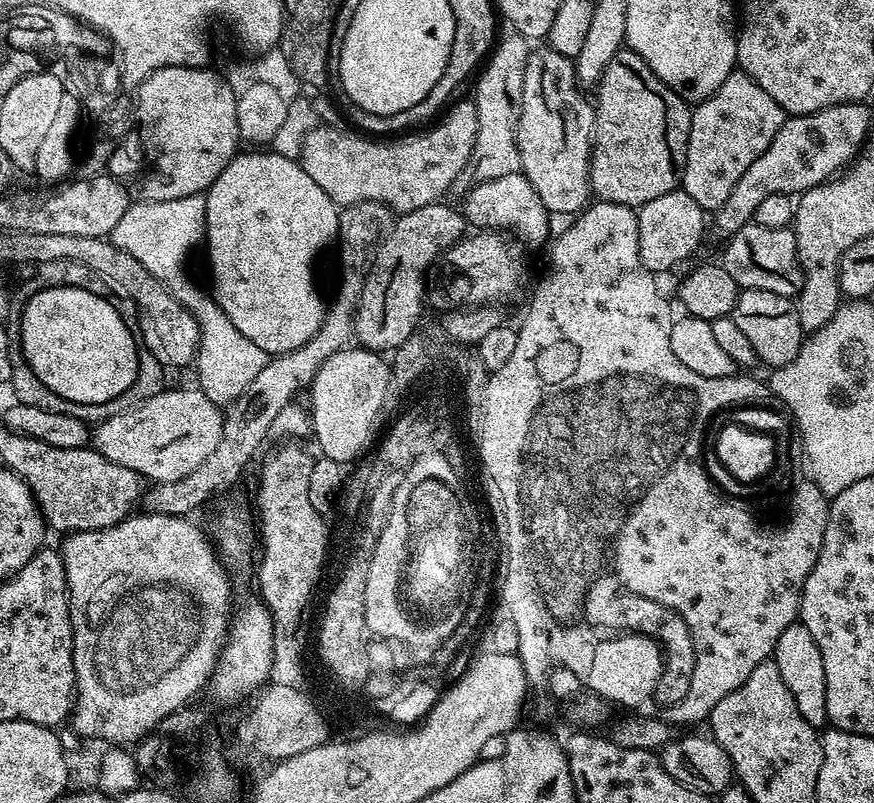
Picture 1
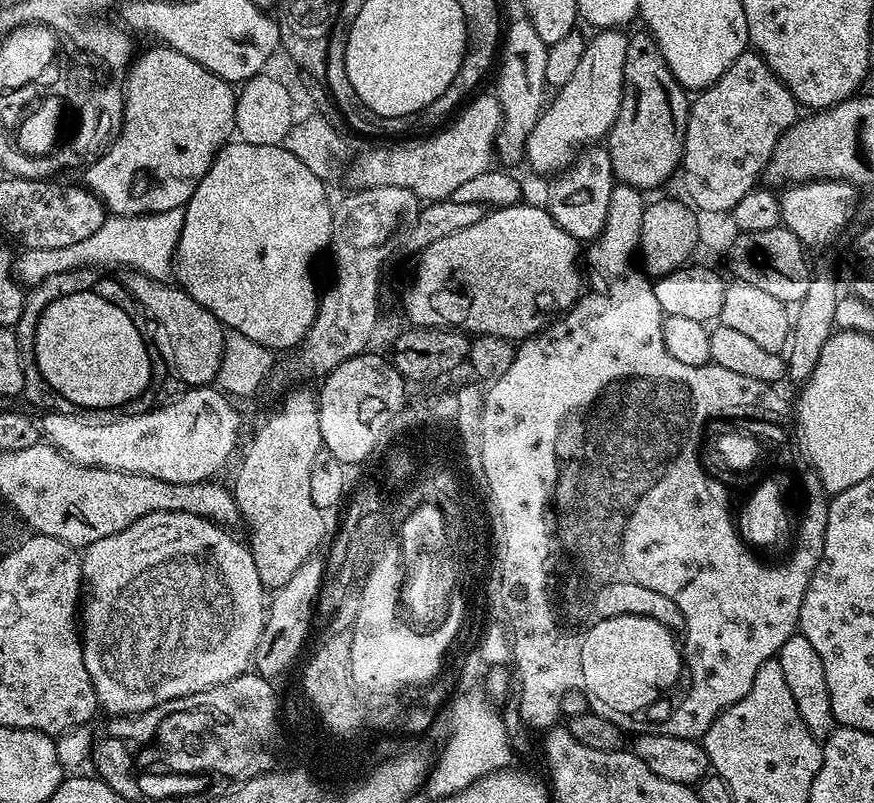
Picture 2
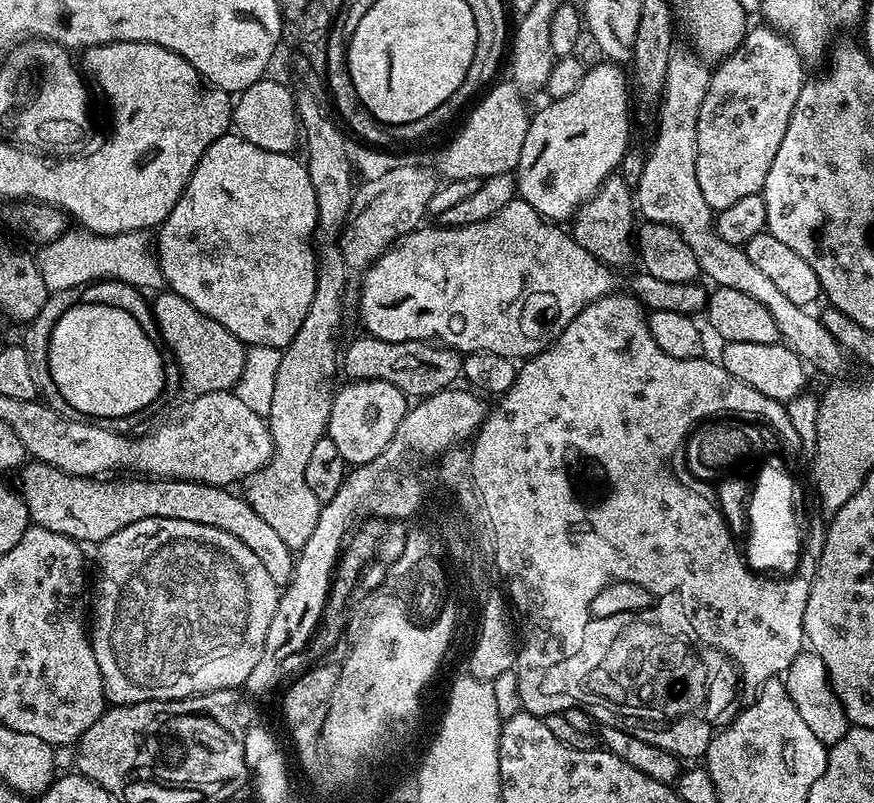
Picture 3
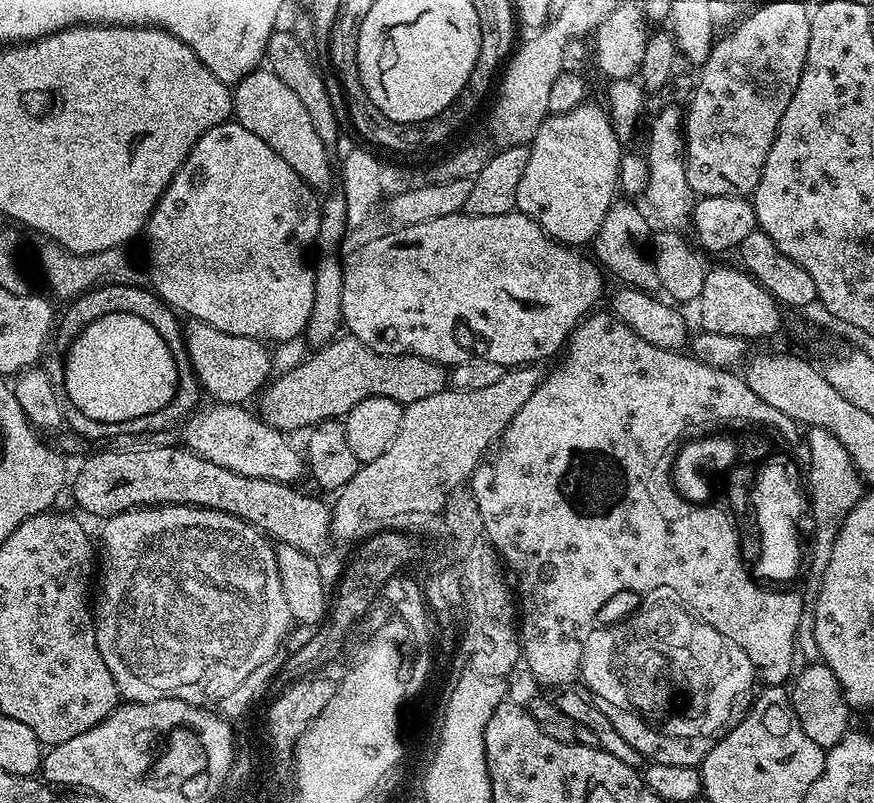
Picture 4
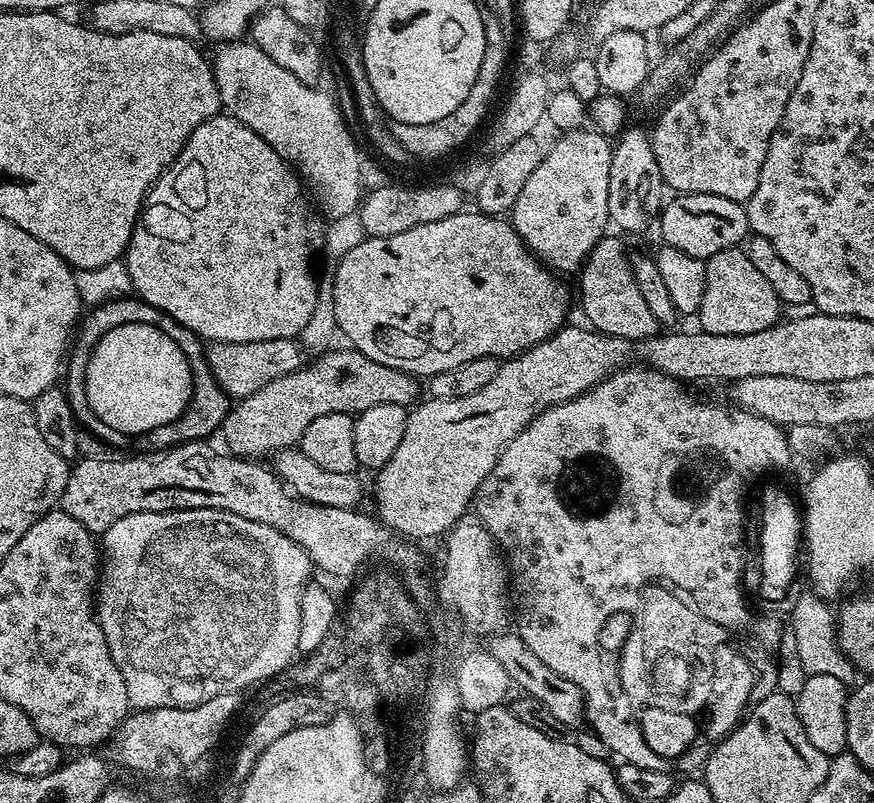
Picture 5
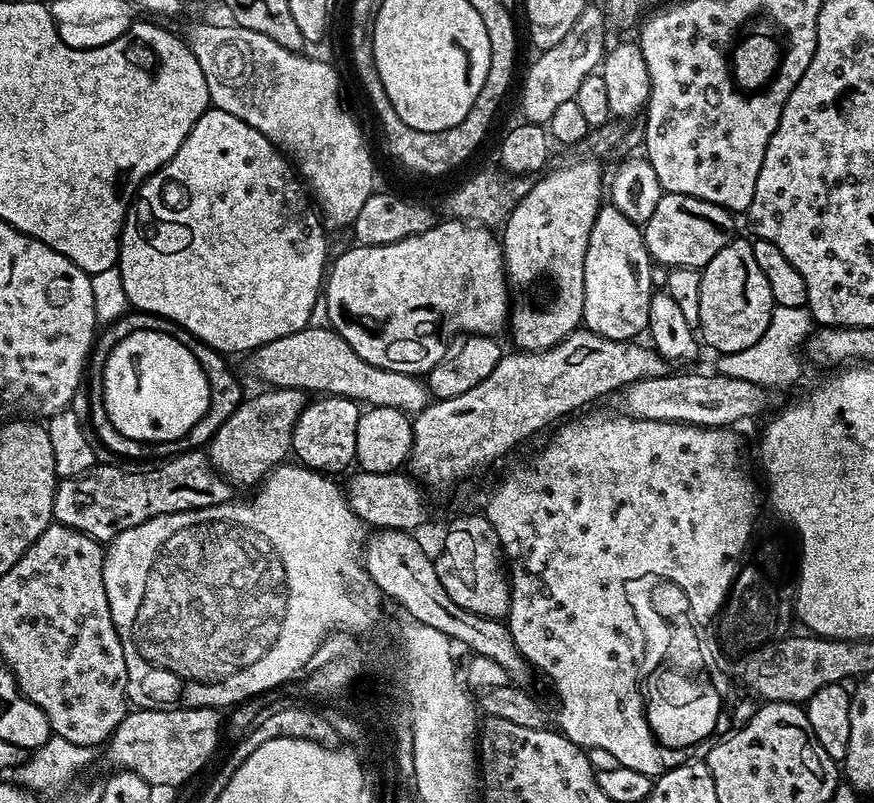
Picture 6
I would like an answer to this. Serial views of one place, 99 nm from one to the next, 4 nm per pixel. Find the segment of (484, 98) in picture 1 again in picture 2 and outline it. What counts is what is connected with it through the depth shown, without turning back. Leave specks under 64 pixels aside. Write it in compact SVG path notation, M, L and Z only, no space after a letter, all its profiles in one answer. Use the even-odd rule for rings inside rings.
M520 18L512 25L507 25L502 36L502 51L498 56L498 71L496 76L496 89L494 95L504 112L504 121L500 124L500 133L496 136L495 155L499 163L504 166L516 164L525 159L524 147L530 138L530 130L538 122L541 112L546 107L544 91L549 87L546 82L546 58L548 45L538 38L538 30L527 18ZM500 68L500 73L499 72Z

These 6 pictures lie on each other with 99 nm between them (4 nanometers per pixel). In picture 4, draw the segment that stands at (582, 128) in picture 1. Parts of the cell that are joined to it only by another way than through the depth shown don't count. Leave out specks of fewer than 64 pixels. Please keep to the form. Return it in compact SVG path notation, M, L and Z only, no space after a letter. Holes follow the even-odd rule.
M620 198L610 206L594 241L597 256L595 259L598 261L599 267L611 279L613 276L614 279L620 280L616 282L621 285L637 288L640 292L656 294L661 291L661 287L650 255L649 217L647 215L644 217L631 202L633 202L631 199Z

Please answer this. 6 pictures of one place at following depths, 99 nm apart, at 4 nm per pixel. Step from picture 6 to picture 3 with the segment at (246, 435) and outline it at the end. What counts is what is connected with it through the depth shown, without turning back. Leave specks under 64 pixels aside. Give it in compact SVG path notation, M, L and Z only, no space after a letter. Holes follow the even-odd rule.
M367 334L360 337L342 352L342 372L349 381L385 380L409 398L423 398L451 388L461 379L462 356L452 348L445 348L436 342L407 340L397 344L387 344Z

